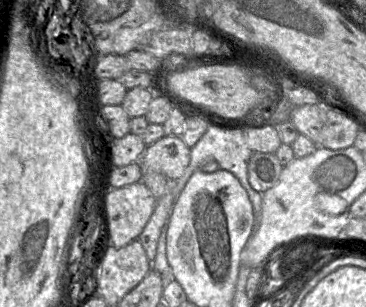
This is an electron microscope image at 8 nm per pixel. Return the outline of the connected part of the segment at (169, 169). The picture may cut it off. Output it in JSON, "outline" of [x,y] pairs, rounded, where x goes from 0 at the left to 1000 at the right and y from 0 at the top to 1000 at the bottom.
{"outline":[[[445,443],[404,472],[377,521],[396,557],[423,557],[462,590],[492,580],[519,528],[519,482],[495,446]]]}

